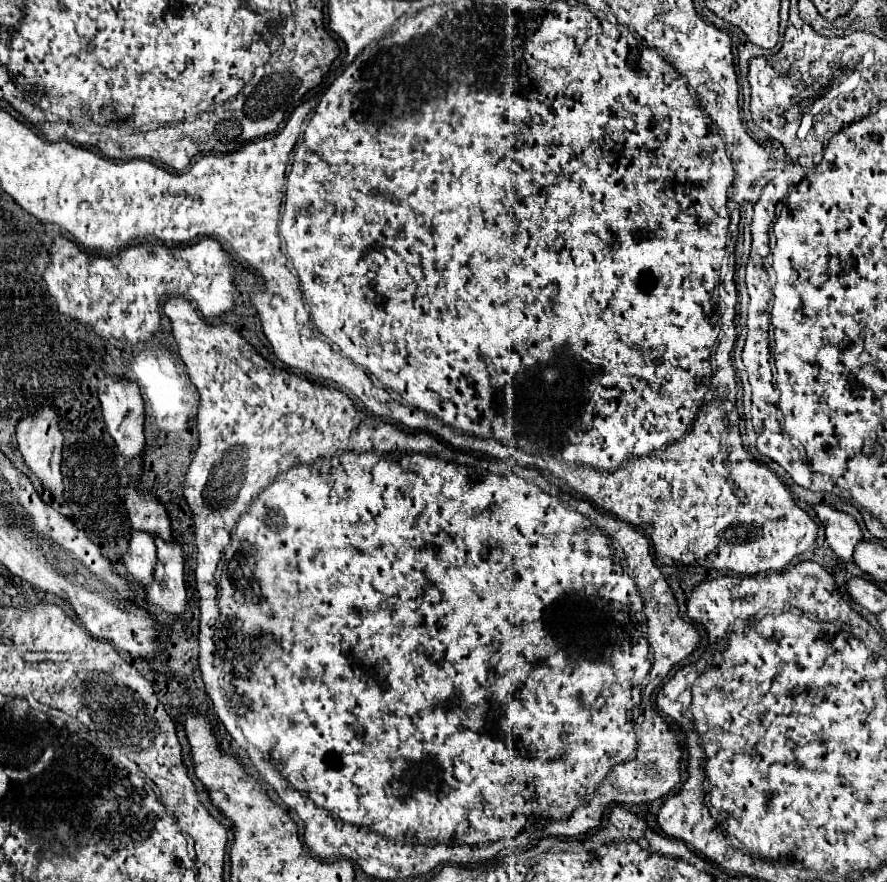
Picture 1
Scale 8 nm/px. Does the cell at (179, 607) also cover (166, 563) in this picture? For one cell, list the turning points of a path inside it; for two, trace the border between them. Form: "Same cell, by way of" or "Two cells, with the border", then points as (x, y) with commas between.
Same cell, by way of (178, 585)

